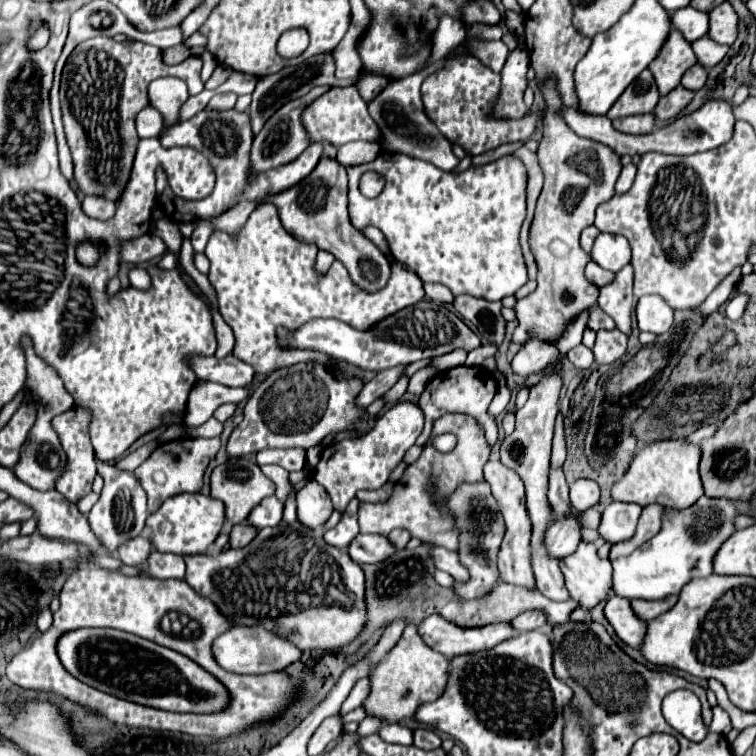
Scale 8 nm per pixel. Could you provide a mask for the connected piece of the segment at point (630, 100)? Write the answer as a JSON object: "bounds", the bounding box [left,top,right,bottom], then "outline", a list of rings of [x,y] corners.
{"bounds":[606,70,660,120],"outline":[[[644,70],[628,88],[622,92],[622,96],[614,102],[610,112],[606,114],[610,120],[634,116],[634,114],[648,114],[654,110],[656,102],[660,100],[658,88],[654,84],[654,78],[650,70]]]}

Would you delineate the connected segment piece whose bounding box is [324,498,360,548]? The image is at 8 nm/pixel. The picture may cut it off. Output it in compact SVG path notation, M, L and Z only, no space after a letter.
M356 498L350 500L350 504L344 510L344 516L340 518L340 522L334 528L324 532L324 540L328 544L332 544L336 548L346 548L346 544L350 544L350 540L354 536L358 536L358 532L360 532L358 530L358 504L360 502Z

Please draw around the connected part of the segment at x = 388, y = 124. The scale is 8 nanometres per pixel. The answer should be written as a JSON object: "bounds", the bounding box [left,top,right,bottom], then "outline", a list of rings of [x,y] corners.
{"bounds":[368,60,458,172],"outline":[[[444,60],[432,64],[430,68],[426,68],[422,72],[416,72],[414,76],[392,80],[386,86],[386,90],[376,100],[372,100],[368,104],[368,110],[370,110],[370,116],[374,118],[374,122],[380,128],[380,134],[382,134],[380,136],[380,146],[384,150],[406,154],[406,156],[430,162],[430,164],[434,164],[440,170],[450,172],[458,164],[458,158],[452,152],[452,142],[426,116],[426,110],[424,110],[424,104],[422,104],[422,96],[420,96],[420,84],[422,84],[422,80],[428,74],[432,74],[434,70],[442,68],[442,64],[444,64]]]}

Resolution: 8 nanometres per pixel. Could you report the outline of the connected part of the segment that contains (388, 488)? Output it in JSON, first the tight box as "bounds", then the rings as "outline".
{"bounds":[356,482,392,502],"outline":[[[388,482],[388,484],[384,484],[382,488],[378,488],[378,490],[360,490],[358,494],[356,494],[356,498],[360,500],[360,502],[382,502],[382,500],[388,500],[388,496],[392,494],[392,482]]]}

